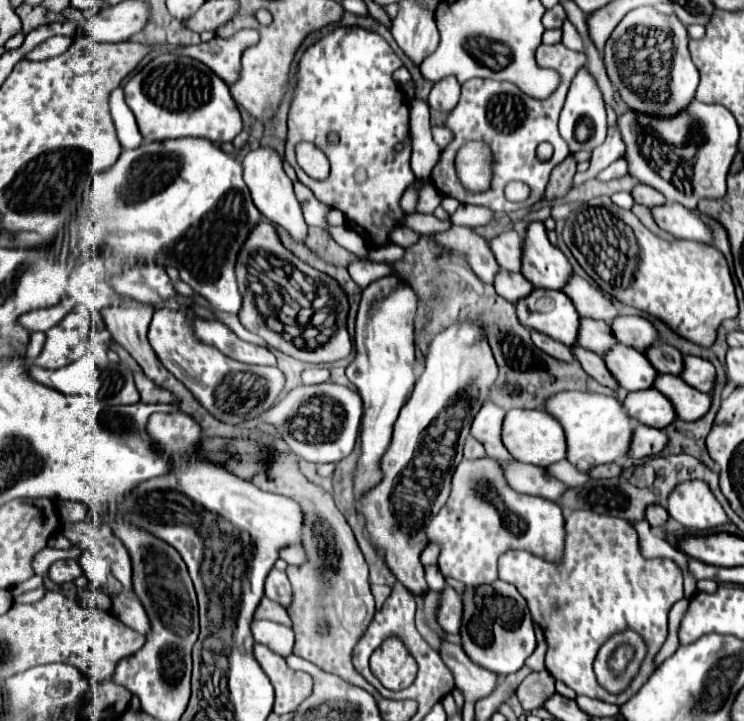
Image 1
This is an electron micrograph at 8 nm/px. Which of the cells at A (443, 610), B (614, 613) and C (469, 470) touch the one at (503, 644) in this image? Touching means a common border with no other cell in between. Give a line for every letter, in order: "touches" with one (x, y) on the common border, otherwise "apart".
A: touches (461, 613)
B: touches (520, 595)
C: touches (481, 584)

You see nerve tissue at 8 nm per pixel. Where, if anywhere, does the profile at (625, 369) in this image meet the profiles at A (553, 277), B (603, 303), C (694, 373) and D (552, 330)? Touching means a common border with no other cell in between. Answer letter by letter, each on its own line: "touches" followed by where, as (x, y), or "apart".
A: apart
B: apart
C: apart
D: apart

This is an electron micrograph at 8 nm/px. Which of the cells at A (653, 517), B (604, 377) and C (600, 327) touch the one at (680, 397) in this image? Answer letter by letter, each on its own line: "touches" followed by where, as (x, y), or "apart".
A: apart
B: apart
C: apart

